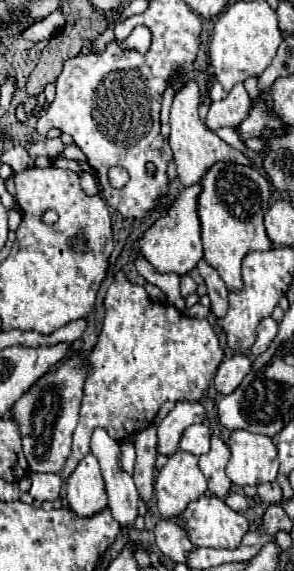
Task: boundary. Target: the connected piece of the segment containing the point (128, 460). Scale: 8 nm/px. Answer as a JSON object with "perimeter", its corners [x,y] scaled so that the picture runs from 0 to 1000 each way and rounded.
{"perimeter":[[[449,776],[415,779],[415,821],[422,821],[429,828],[449,828],[449,821],[456,821],[456,804],[463,804],[456,779],[449,779]]]}

